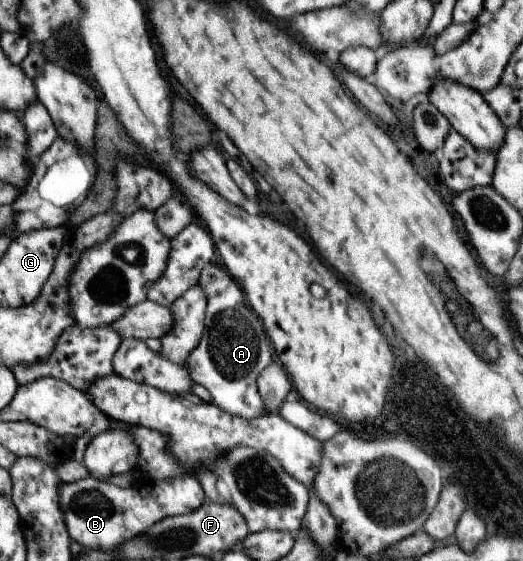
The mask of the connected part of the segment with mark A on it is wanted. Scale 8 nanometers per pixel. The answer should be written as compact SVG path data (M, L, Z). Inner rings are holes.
M211 262L205 263L197 283L206 299L203 331L197 347L189 353L184 366L191 381L207 389L214 406L230 416L253 419L265 413L256 379L271 361L270 341L259 317L245 302L240 286L223 269Z

